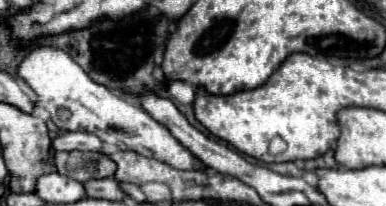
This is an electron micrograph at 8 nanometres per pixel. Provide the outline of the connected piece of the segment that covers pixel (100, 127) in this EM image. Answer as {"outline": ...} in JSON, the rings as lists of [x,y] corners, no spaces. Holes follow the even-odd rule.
{"outline":[[[36,47],[32,49],[20,63],[18,75],[26,81],[26,85],[36,93],[38,105],[50,111],[54,123],[62,129],[70,131],[88,131],[98,135],[104,143],[114,143],[120,149],[136,151],[146,157],[156,157],[158,161],[164,161],[172,165],[174,169],[204,169],[202,161],[194,157],[176,137],[168,131],[168,127],[160,125],[158,121],[152,119],[150,113],[146,113],[142,107],[134,105],[132,101],[116,95],[104,85],[94,83],[82,69],[76,65],[76,61],[54,47]],[[66,109],[70,115],[68,119],[60,119],[58,111]]]}

